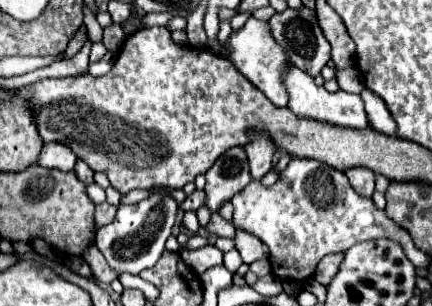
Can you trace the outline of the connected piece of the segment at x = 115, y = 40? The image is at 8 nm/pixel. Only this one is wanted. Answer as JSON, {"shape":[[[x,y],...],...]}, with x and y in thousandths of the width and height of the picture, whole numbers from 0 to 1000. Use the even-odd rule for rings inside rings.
{"shape":[[[259,78],[259,85],[241,92],[241,111],[236,111],[236,144],[241,144],[255,170],[273,163],[273,157],[287,144],[287,105],[282,105],[282,85]]]}

